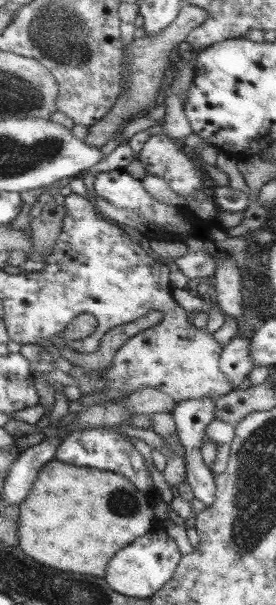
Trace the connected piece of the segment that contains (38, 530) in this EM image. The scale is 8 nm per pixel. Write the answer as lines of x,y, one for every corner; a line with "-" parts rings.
52,459
42,465
28,492
28,498
20,502
18,542
20,550
26,556
34,558
44,566
103,577
104,566
110,561
108,558
112,558
116,550
128,546
134,539
148,533
154,521
148,497
138,492
130,480
120,474
86,466
72,466

